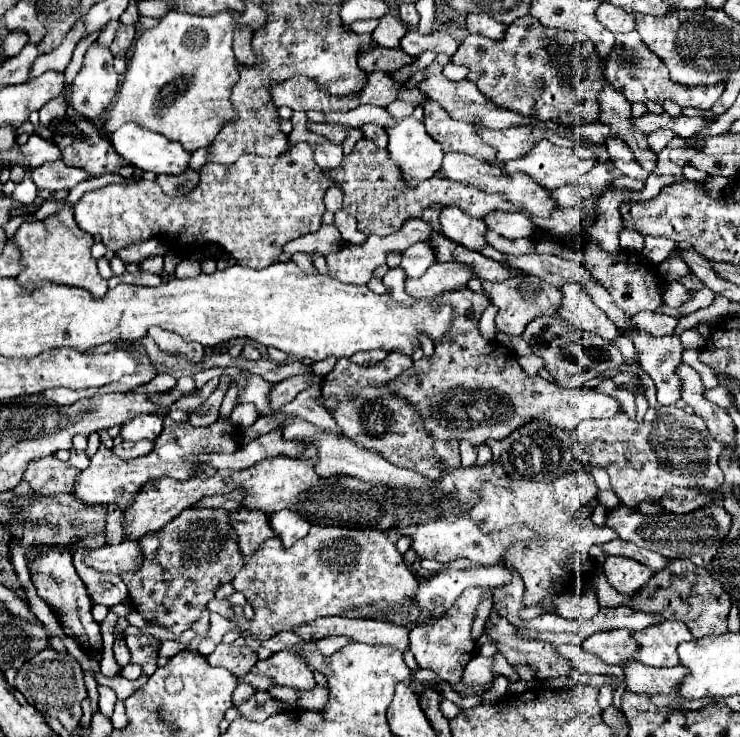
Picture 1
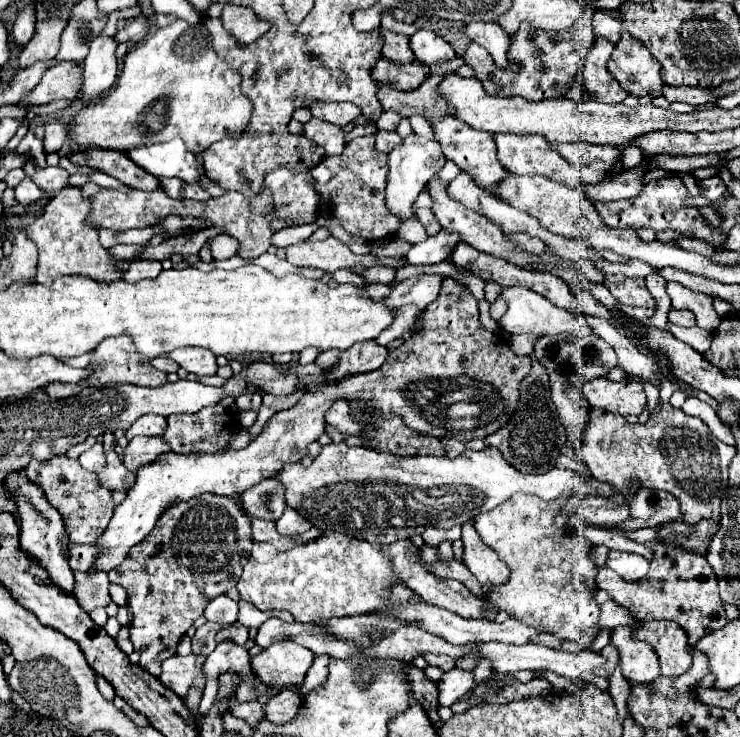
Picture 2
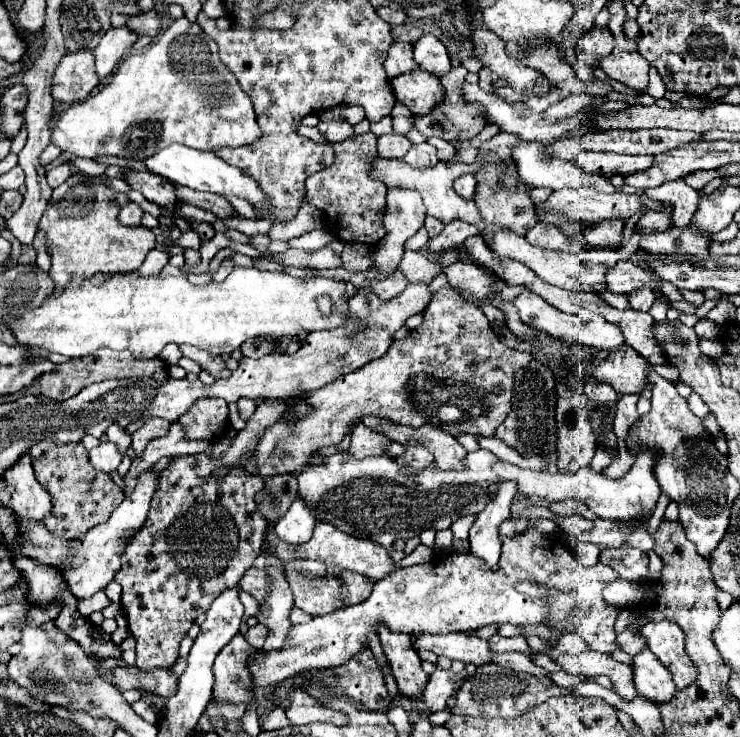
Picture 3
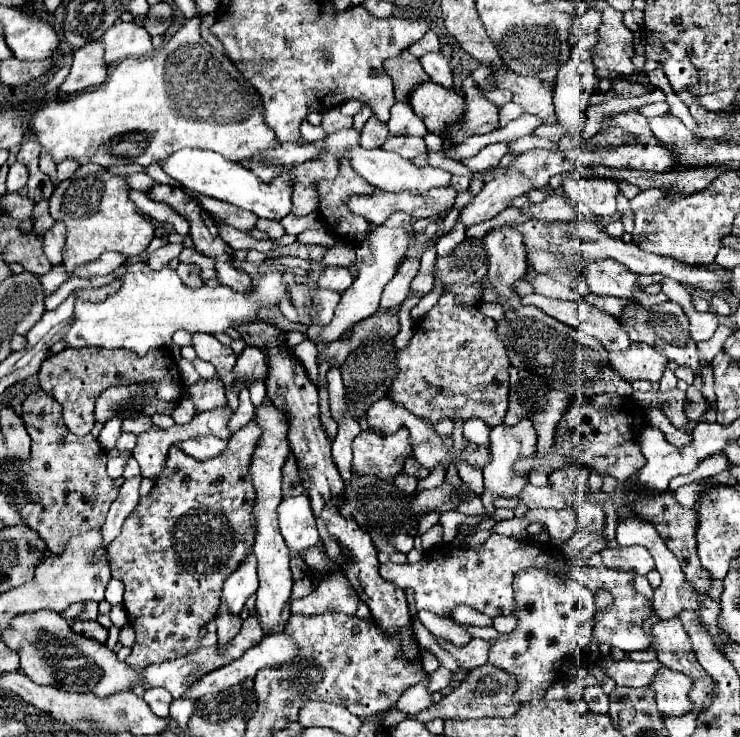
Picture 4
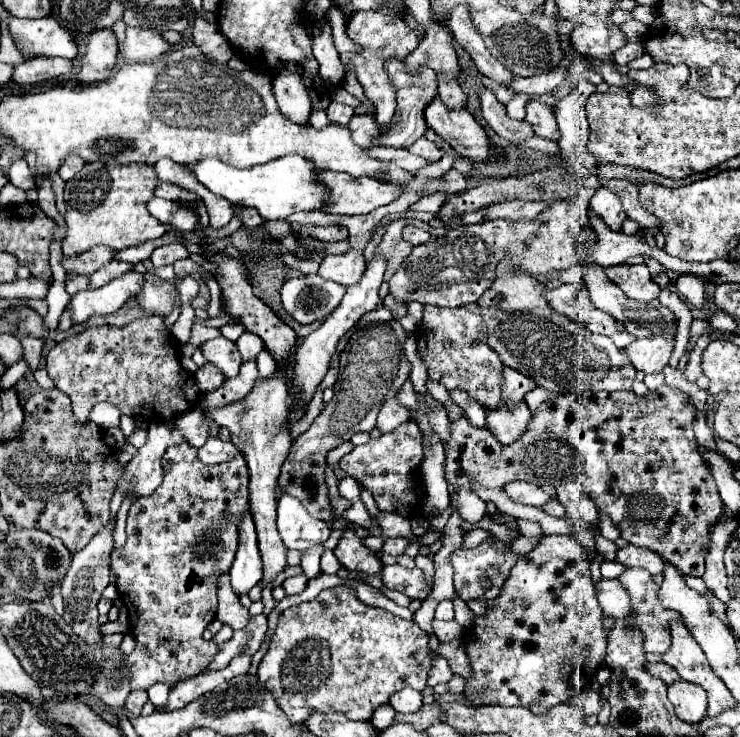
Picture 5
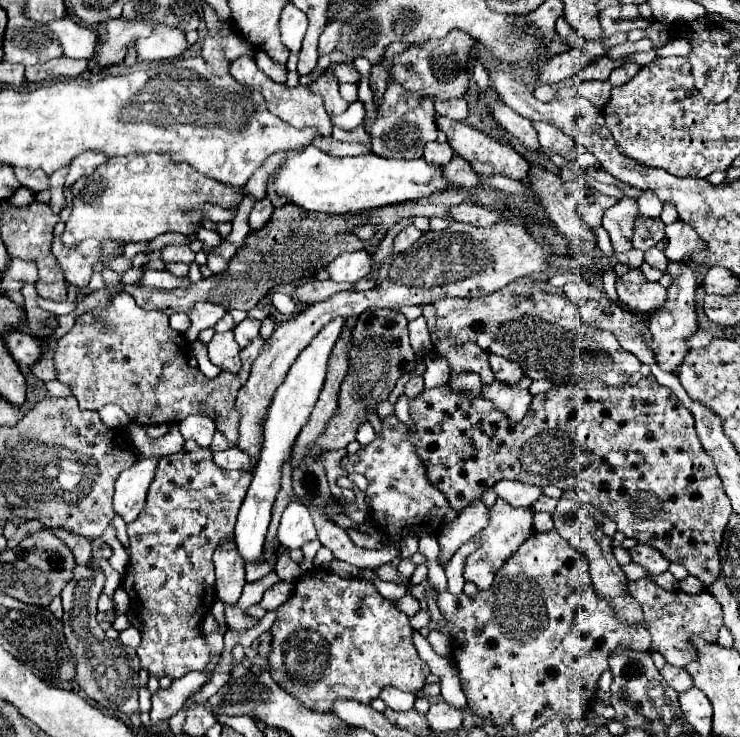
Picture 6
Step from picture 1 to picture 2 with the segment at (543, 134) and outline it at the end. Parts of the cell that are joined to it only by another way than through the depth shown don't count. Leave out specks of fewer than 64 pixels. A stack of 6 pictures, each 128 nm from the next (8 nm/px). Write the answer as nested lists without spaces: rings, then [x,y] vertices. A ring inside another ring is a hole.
[[[496,134],[498,160],[506,170],[520,174],[542,174],[558,184],[578,186],[576,170],[548,148],[544,136]]]

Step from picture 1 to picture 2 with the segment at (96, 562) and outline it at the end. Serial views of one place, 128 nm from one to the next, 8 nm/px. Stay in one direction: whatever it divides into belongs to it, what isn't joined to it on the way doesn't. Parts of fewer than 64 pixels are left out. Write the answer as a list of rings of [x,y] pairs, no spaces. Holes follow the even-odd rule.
[[[68,542],[68,548],[70,548],[70,564],[72,564],[72,570],[80,570],[80,572],[92,570],[94,562],[98,560],[98,556],[102,552],[96,544],[78,546],[78,544]]]

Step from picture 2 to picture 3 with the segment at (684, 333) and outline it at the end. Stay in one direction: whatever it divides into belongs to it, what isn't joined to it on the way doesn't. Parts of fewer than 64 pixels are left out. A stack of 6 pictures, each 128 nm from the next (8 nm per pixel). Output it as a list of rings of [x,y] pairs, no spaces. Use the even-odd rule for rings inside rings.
[[[656,299],[651,306],[649,313],[657,322],[667,321],[668,304],[662,304],[662,300]],[[700,339],[699,349],[704,355],[711,356],[711,358],[717,358],[724,351],[722,343],[717,339],[713,341]]]

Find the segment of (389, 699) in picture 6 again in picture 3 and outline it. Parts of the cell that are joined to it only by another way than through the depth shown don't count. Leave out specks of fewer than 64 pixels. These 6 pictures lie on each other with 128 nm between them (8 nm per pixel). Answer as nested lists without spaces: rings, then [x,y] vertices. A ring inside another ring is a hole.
[[[436,668],[428,678],[428,688],[424,688],[424,700],[414,700],[412,708],[418,712],[436,712],[444,710],[448,698],[458,690],[460,682],[452,680],[452,670]]]

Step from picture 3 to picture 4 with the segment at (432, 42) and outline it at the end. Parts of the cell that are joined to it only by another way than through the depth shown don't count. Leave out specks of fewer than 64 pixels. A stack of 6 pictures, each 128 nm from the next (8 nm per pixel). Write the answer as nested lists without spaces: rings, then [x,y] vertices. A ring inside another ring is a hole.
[[[426,52],[420,56],[420,64],[432,82],[444,84],[444,88],[452,88],[452,70],[442,52]]]

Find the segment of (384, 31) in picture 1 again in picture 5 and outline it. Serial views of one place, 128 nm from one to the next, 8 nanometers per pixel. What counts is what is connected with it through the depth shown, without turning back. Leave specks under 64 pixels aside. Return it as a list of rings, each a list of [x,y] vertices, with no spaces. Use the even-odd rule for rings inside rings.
[[[390,58],[384,62],[384,70],[388,72],[396,92],[398,92],[398,106],[396,106],[396,114],[388,126],[388,132],[382,134],[378,138],[380,146],[392,146],[392,148],[406,148],[408,144],[414,144],[420,136],[424,136],[426,132],[426,124],[424,124],[424,104],[428,104],[428,100],[432,100],[432,96],[436,96],[436,74],[432,68],[418,68],[418,72],[408,72],[402,60]]]

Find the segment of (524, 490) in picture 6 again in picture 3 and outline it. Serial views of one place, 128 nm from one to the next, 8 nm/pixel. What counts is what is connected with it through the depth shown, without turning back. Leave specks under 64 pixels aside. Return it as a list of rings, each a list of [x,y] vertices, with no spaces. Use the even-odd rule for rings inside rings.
[[[568,498],[562,502],[552,502],[548,504],[548,508],[558,516],[567,517],[578,514],[587,520],[595,520],[597,516],[589,510],[580,500]]]

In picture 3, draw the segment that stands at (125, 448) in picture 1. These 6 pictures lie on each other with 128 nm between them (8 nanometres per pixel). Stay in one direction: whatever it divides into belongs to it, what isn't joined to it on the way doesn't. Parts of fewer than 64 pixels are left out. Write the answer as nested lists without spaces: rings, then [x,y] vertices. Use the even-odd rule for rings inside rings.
[[[172,422],[170,432],[162,438],[154,438],[148,442],[146,450],[142,452],[142,456],[136,456],[132,460],[132,466],[128,470],[128,474],[124,476],[126,482],[126,494],[132,492],[132,488],[136,486],[136,480],[140,476],[140,472],[144,472],[144,468],[154,466],[162,456],[188,456],[188,454],[200,454],[204,450],[208,450],[212,444],[204,444],[204,442],[192,442],[192,440],[184,440],[184,432],[180,432],[180,424]]]

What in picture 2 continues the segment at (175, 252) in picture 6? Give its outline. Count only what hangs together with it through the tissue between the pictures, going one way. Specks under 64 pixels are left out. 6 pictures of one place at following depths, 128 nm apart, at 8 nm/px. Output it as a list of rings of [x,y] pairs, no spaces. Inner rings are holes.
[[[132,260],[130,268],[124,272],[126,282],[138,282],[144,278],[156,278],[162,272],[160,262],[148,262],[148,260]]]

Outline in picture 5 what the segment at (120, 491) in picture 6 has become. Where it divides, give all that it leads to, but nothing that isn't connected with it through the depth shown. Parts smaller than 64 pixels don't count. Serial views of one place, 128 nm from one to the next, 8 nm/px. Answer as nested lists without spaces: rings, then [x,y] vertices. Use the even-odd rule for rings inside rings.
[[[152,422],[148,426],[148,440],[146,444],[138,450],[138,454],[128,462],[128,466],[124,468],[124,486],[128,488],[132,478],[138,478],[138,482],[134,484],[134,496],[150,496],[156,486],[162,484],[162,456],[166,452],[168,446],[176,446],[186,442],[186,438],[182,436],[182,432],[178,428],[168,428],[162,422]]]

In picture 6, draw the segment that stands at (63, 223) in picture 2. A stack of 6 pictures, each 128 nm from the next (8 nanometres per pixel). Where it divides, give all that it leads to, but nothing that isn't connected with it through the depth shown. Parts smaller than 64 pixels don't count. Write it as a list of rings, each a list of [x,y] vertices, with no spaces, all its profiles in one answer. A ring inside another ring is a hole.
[[[128,154],[120,158],[110,158],[106,164],[100,164],[100,168],[94,170],[90,176],[78,178],[72,188],[72,214],[66,222],[66,230],[62,234],[64,246],[72,248],[80,244],[86,238],[96,240],[114,240],[114,242],[150,242],[152,238],[170,232],[182,232],[182,234],[194,234],[196,226],[200,224],[202,212],[200,206],[204,202],[218,204],[222,208],[236,206],[244,194],[242,188],[232,188],[222,182],[210,180],[202,176],[185,162],[170,160],[166,154],[148,154],[148,158],[140,158],[140,154]],[[166,178],[166,180],[164,180]],[[184,210],[192,210],[192,214],[184,214]]]

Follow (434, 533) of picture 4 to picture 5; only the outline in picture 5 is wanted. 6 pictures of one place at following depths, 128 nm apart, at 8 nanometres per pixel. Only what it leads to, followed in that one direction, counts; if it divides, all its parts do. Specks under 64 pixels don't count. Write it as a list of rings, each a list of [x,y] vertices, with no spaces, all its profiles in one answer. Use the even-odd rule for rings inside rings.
[[[662,386],[662,388],[658,388],[658,392],[650,392],[648,396],[636,396],[632,390],[618,390],[618,392],[590,392],[588,390],[588,392],[580,392],[580,394],[564,394],[564,396],[558,396],[558,398],[552,398],[552,400],[544,402],[540,406],[538,414],[532,416],[532,420],[528,424],[528,432],[524,436],[520,436],[520,440],[516,440],[516,444],[510,444],[508,448],[502,448],[502,444],[494,436],[490,436],[490,432],[486,428],[474,428],[474,426],[470,426],[470,422],[466,418],[460,418],[458,422],[450,424],[452,436],[450,436],[450,442],[448,442],[448,448],[446,448],[446,480],[456,486],[458,496],[448,506],[446,512],[442,512],[438,518],[432,520],[430,526],[432,526],[434,532],[444,530],[444,526],[450,518],[452,506],[458,506],[460,516],[464,516],[464,520],[470,522],[470,524],[476,524],[478,520],[482,520],[482,516],[486,514],[486,502],[482,502],[468,488],[470,482],[484,484],[486,488],[502,488],[504,484],[514,482],[514,480],[524,480],[524,482],[534,482],[534,484],[552,484],[552,480],[560,482],[560,480],[574,478],[580,484],[584,484],[584,490],[588,492],[588,496],[592,496],[594,504],[610,514],[610,518],[614,520],[614,524],[620,530],[620,536],[626,542],[636,544],[636,546],[644,546],[644,548],[652,548],[654,552],[658,552],[662,556],[662,560],[672,562],[686,576],[702,576],[704,574],[704,544],[708,544],[708,528],[712,528],[712,522],[716,522],[716,516],[720,516],[720,510],[724,510],[724,506],[722,506],[722,500],[716,492],[716,484],[712,480],[710,468],[702,462],[702,458],[696,450],[696,438],[694,438],[694,432],[692,432],[692,420],[694,420],[696,412],[698,410],[696,410],[694,402],[684,392],[680,392],[678,388],[670,388],[670,386]]]

